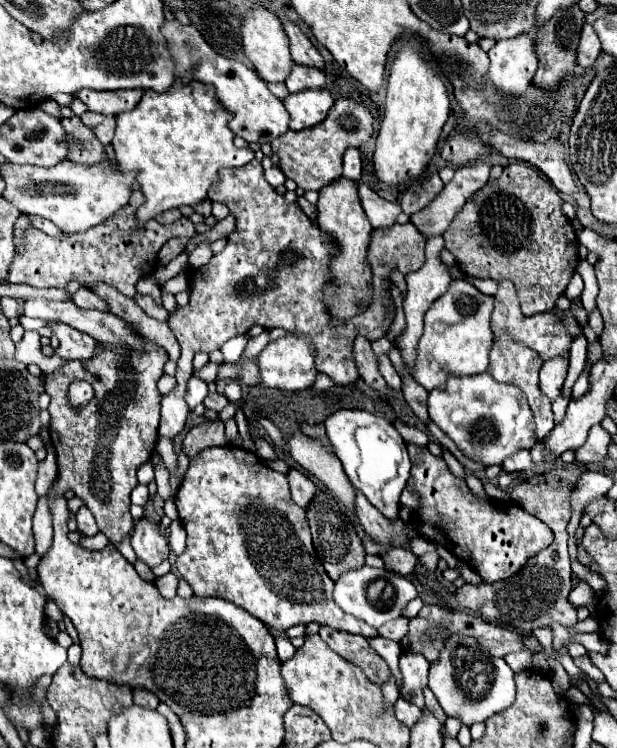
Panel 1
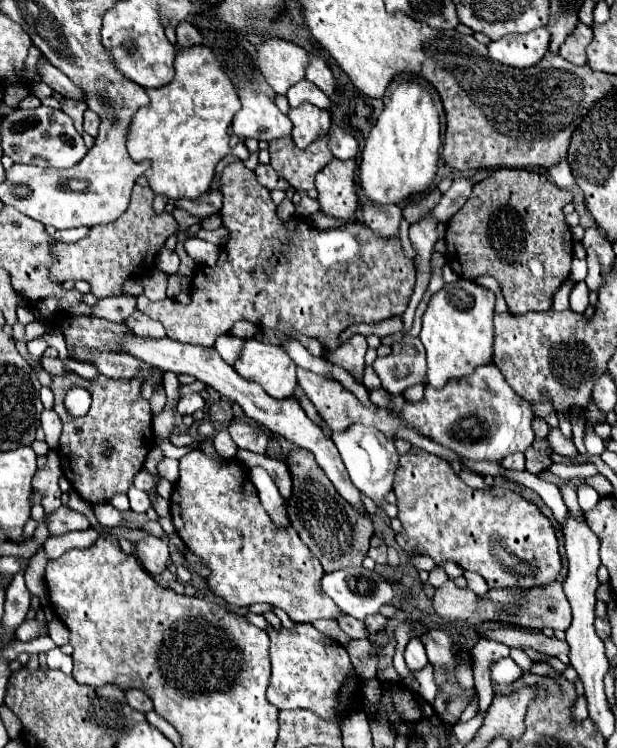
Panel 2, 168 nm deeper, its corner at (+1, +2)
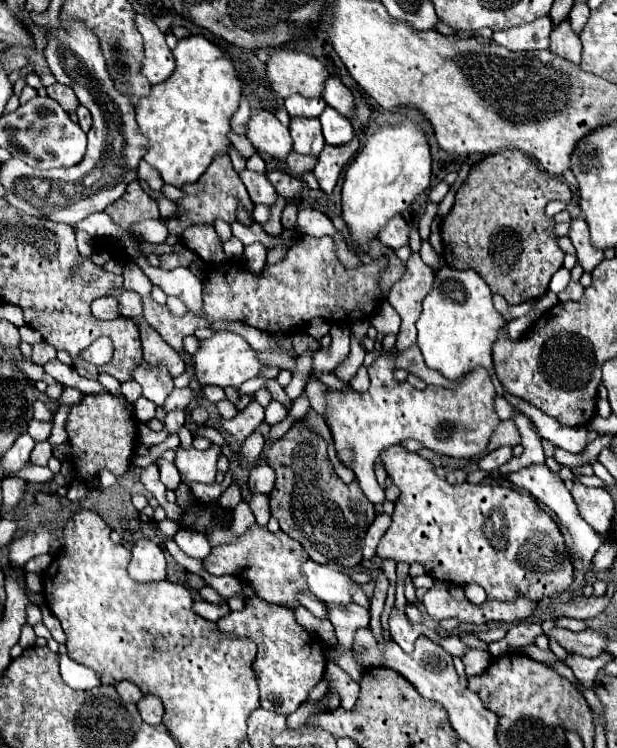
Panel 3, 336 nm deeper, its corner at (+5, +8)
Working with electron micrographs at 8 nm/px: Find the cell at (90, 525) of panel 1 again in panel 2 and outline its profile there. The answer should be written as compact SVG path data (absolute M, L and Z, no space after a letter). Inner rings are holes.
M61 506L59 510L55 510L55 514L49 514L49 532L51 536L55 534L65 534L65 532L73 532L73 530L87 530L89 528L89 520L85 514L75 512L67 506Z

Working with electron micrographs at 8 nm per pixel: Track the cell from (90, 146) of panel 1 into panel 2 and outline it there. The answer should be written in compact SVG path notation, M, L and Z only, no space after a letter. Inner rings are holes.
M63 100L61 102L61 110L73 118L73 124L77 128L77 132L83 132L83 112L87 110L87 106L83 106L83 102L71 102L71 100Z

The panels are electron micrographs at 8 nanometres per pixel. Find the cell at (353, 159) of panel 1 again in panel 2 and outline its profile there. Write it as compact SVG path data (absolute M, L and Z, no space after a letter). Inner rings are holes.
M339 126L331 128L329 146L331 146L333 156L339 160L353 160L357 156L357 140Z

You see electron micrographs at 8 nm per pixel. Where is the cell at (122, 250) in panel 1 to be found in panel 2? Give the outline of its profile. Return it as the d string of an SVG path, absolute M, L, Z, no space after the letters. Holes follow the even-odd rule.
M135 186L131 194L131 204L115 222L107 226L93 226L91 232L73 244L51 242L51 254L57 256L49 268L49 278L57 280L59 284L67 280L85 280L91 286L91 294L95 298L105 296L119 296L123 292L123 284L141 270L155 264L159 250L163 248L165 240L179 230L177 220L169 214L155 214L153 212L153 198L155 194L151 188Z

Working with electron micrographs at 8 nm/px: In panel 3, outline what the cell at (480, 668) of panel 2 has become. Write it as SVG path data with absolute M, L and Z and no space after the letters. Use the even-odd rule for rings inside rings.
M445 636L445 638L439 638L437 640L437 644L443 648L443 650L447 650L451 656L463 656L465 654L465 644L457 638L457 636Z

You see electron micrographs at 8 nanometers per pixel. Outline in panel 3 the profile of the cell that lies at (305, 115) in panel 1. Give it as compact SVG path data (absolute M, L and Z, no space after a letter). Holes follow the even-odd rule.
M291 120L291 136L293 136L293 150L297 154L309 154L309 156L319 156L319 152L325 146L323 134L321 134L321 124L319 120Z

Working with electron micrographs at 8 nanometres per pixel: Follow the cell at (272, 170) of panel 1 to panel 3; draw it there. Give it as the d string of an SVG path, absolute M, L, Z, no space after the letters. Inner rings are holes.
M279 170L265 172L265 176L267 176L267 178L269 178L269 182L275 186L277 194L279 194L279 196L283 196L287 202L291 202L291 200L299 198L299 196L301 196L301 190L303 190L303 186L305 186L305 184L303 184L303 180L293 178L293 176L287 176L287 174L279 172Z

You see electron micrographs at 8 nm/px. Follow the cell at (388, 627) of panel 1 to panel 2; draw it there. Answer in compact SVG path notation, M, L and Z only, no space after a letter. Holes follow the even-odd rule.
M375 614L375 616L367 618L365 626L367 626L369 634L377 634L377 632L381 632L381 630L387 628L387 622L389 622L389 618L385 618L383 614Z

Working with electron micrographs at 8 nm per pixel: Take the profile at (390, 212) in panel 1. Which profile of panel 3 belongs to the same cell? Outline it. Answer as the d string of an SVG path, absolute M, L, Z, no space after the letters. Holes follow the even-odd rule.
M395 216L389 220L389 224L385 226L385 230L379 234L379 240L389 246L399 250L401 246L409 244L409 228L407 222L403 220L403 216Z

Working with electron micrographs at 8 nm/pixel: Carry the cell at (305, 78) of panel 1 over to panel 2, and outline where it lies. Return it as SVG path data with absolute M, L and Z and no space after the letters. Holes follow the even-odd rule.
M301 80L295 86L291 86L287 92L287 98L289 98L291 106L299 106L303 102L311 102L311 104L325 108L325 110L331 106L331 100L327 98L327 94L309 80Z

